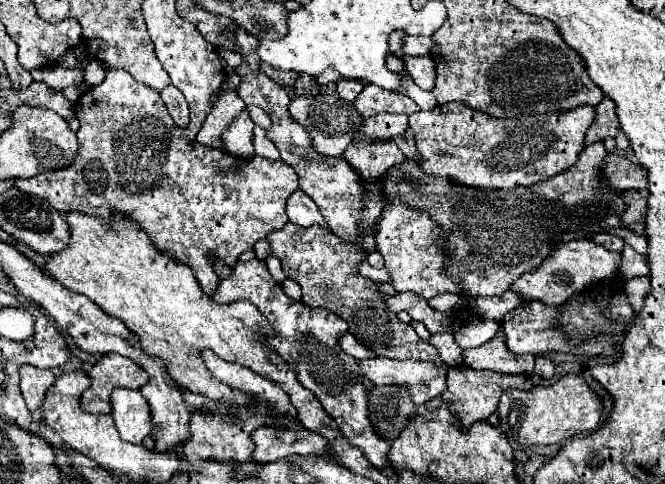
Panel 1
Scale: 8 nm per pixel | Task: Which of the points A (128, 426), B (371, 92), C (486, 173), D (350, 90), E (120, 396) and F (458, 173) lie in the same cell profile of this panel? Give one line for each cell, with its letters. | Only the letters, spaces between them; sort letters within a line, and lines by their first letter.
A E
B
C F
D

